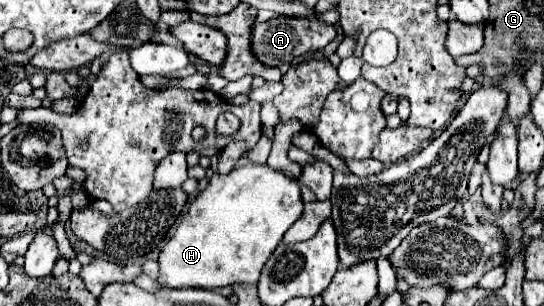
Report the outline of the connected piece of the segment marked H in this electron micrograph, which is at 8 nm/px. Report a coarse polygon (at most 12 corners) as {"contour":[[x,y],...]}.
{"contour":[[269,164],[213,174],[163,288],[257,284],[305,208]]}

